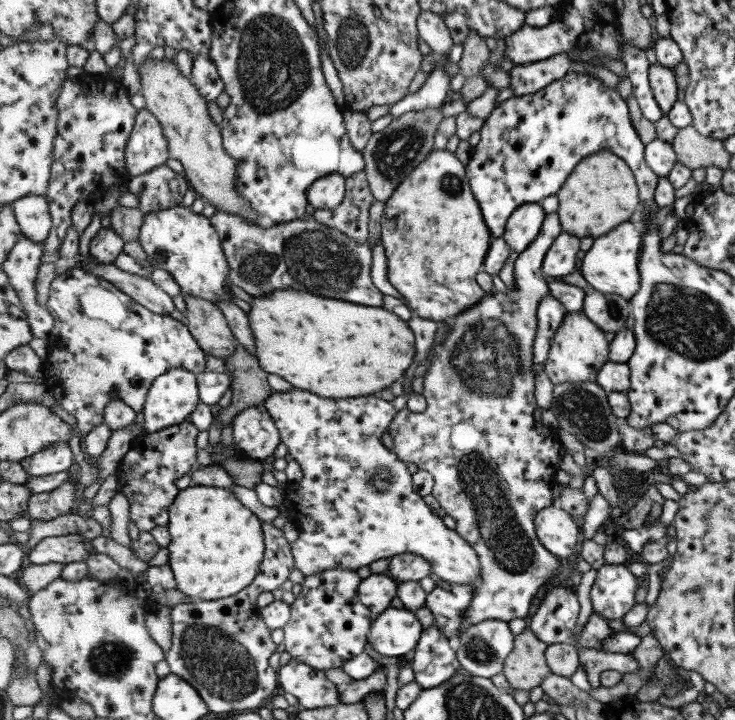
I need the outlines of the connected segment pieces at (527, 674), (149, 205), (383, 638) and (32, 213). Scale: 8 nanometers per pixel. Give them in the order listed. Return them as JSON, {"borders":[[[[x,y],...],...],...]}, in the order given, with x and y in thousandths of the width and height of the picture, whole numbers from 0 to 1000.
{"borders":[[[[722,872],[702,885],[702,897],[687,918],[684,931],[698,957],[718,960],[737,953],[751,933],[743,914],[746,900],[747,894],[731,885]]],[[[230,229],[178,246],[174,257],[176,264],[189,274],[189,288],[196,296],[244,286],[252,267],[260,261],[253,243],[241,240]]],[[[532,843],[509,856],[501,893],[510,906],[539,917],[566,903],[576,881],[566,851]]],[[[39,269],[15,283],[30,325],[44,336],[59,339],[72,318],[72,301],[63,272]]]]}

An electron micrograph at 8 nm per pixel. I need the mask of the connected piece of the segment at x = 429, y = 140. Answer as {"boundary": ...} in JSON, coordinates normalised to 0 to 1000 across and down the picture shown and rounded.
{"boundary":[[[589,149],[578,154],[562,153],[539,163],[536,172],[506,186],[494,211],[498,222],[497,239],[512,278],[527,281],[559,238],[590,210],[592,186],[603,164],[605,161],[600,149]]]}

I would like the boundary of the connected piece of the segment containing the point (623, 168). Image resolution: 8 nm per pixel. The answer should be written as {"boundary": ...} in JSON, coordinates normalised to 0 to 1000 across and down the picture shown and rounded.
{"boundary":[[[831,210],[795,219],[756,271],[762,281],[759,296],[767,322],[788,332],[823,329],[852,310],[872,283],[871,258],[861,235],[849,219]]]}

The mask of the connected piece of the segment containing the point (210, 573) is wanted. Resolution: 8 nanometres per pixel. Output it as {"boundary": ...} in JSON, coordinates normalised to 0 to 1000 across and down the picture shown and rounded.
{"boundary":[[[259,674],[246,681],[231,707],[229,732],[234,744],[230,785],[244,811],[241,817],[264,833],[293,835],[320,828],[352,797],[361,769],[358,725],[310,679]]]}

